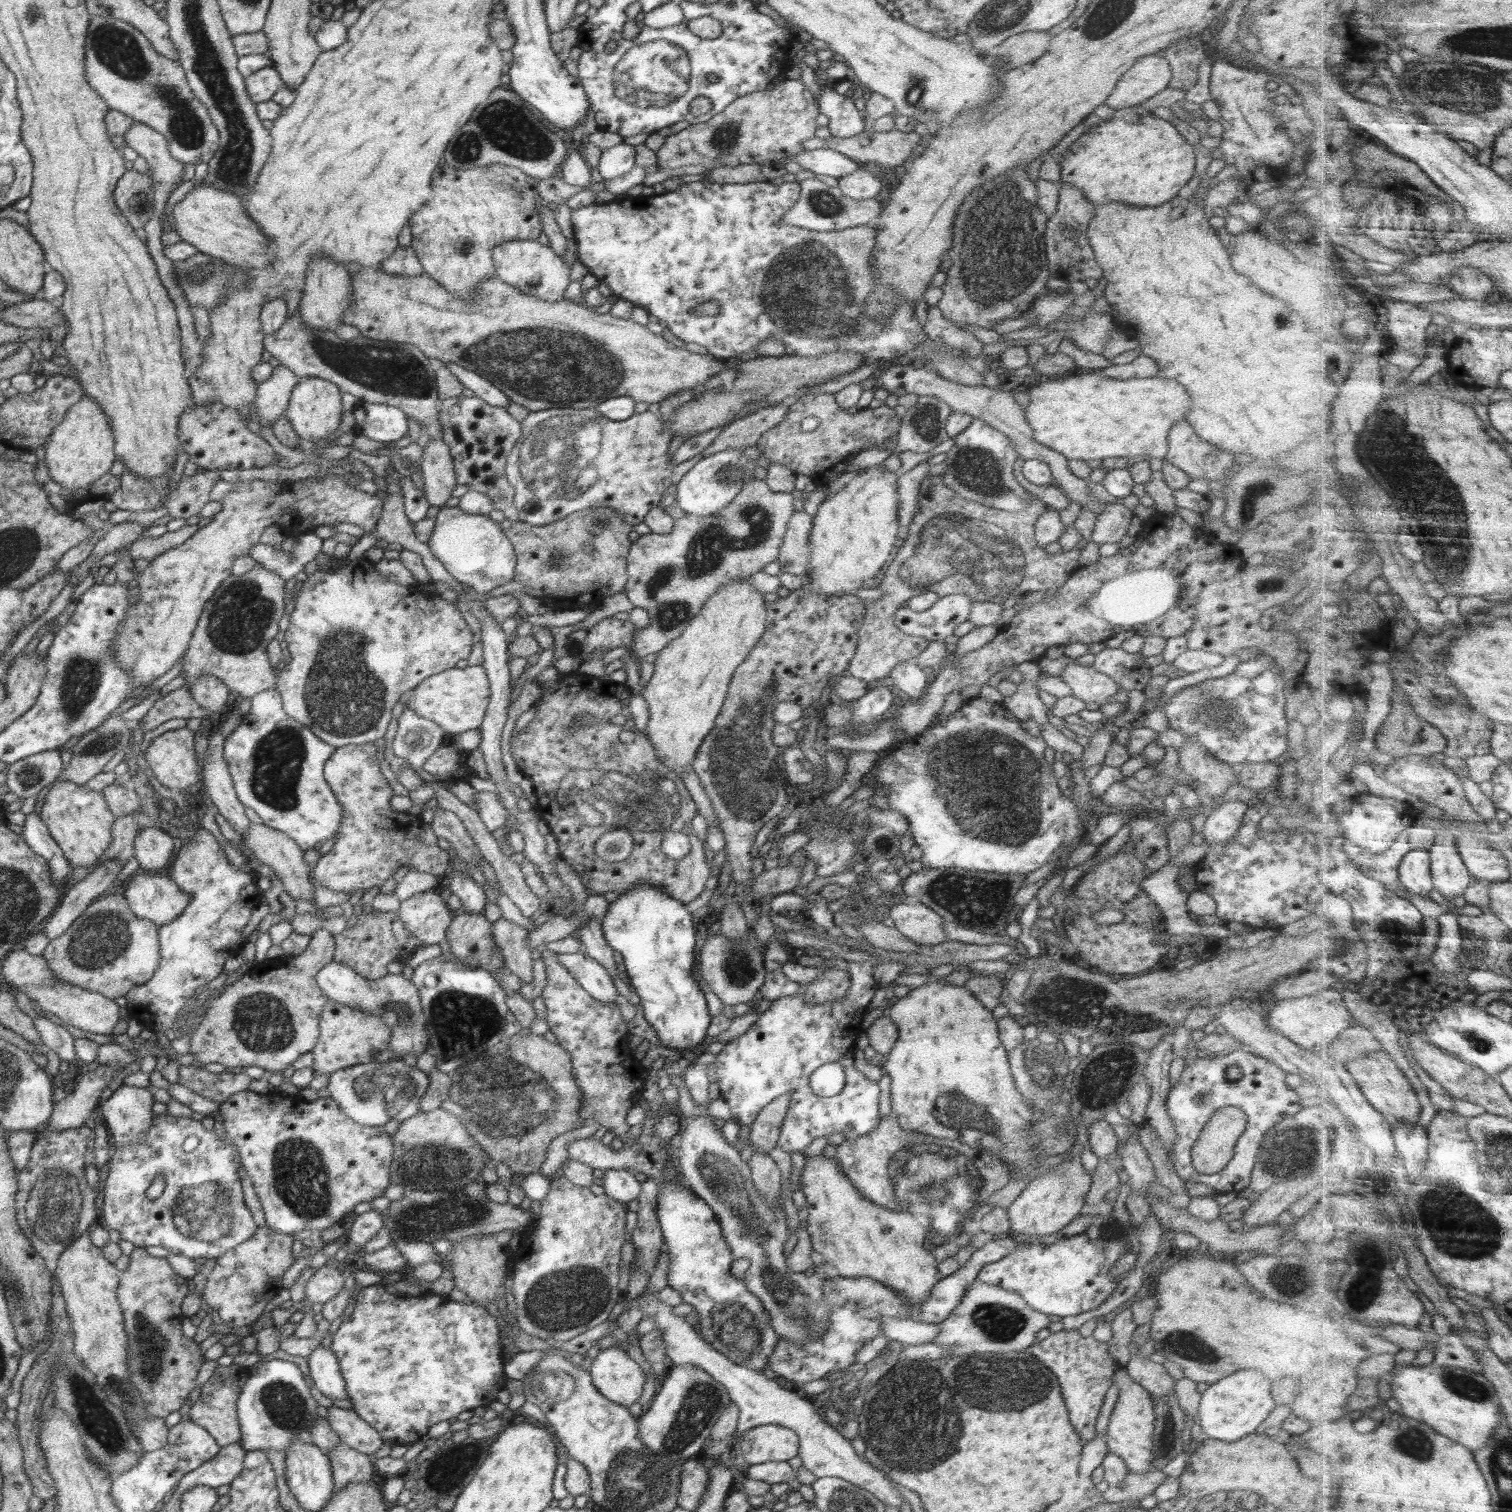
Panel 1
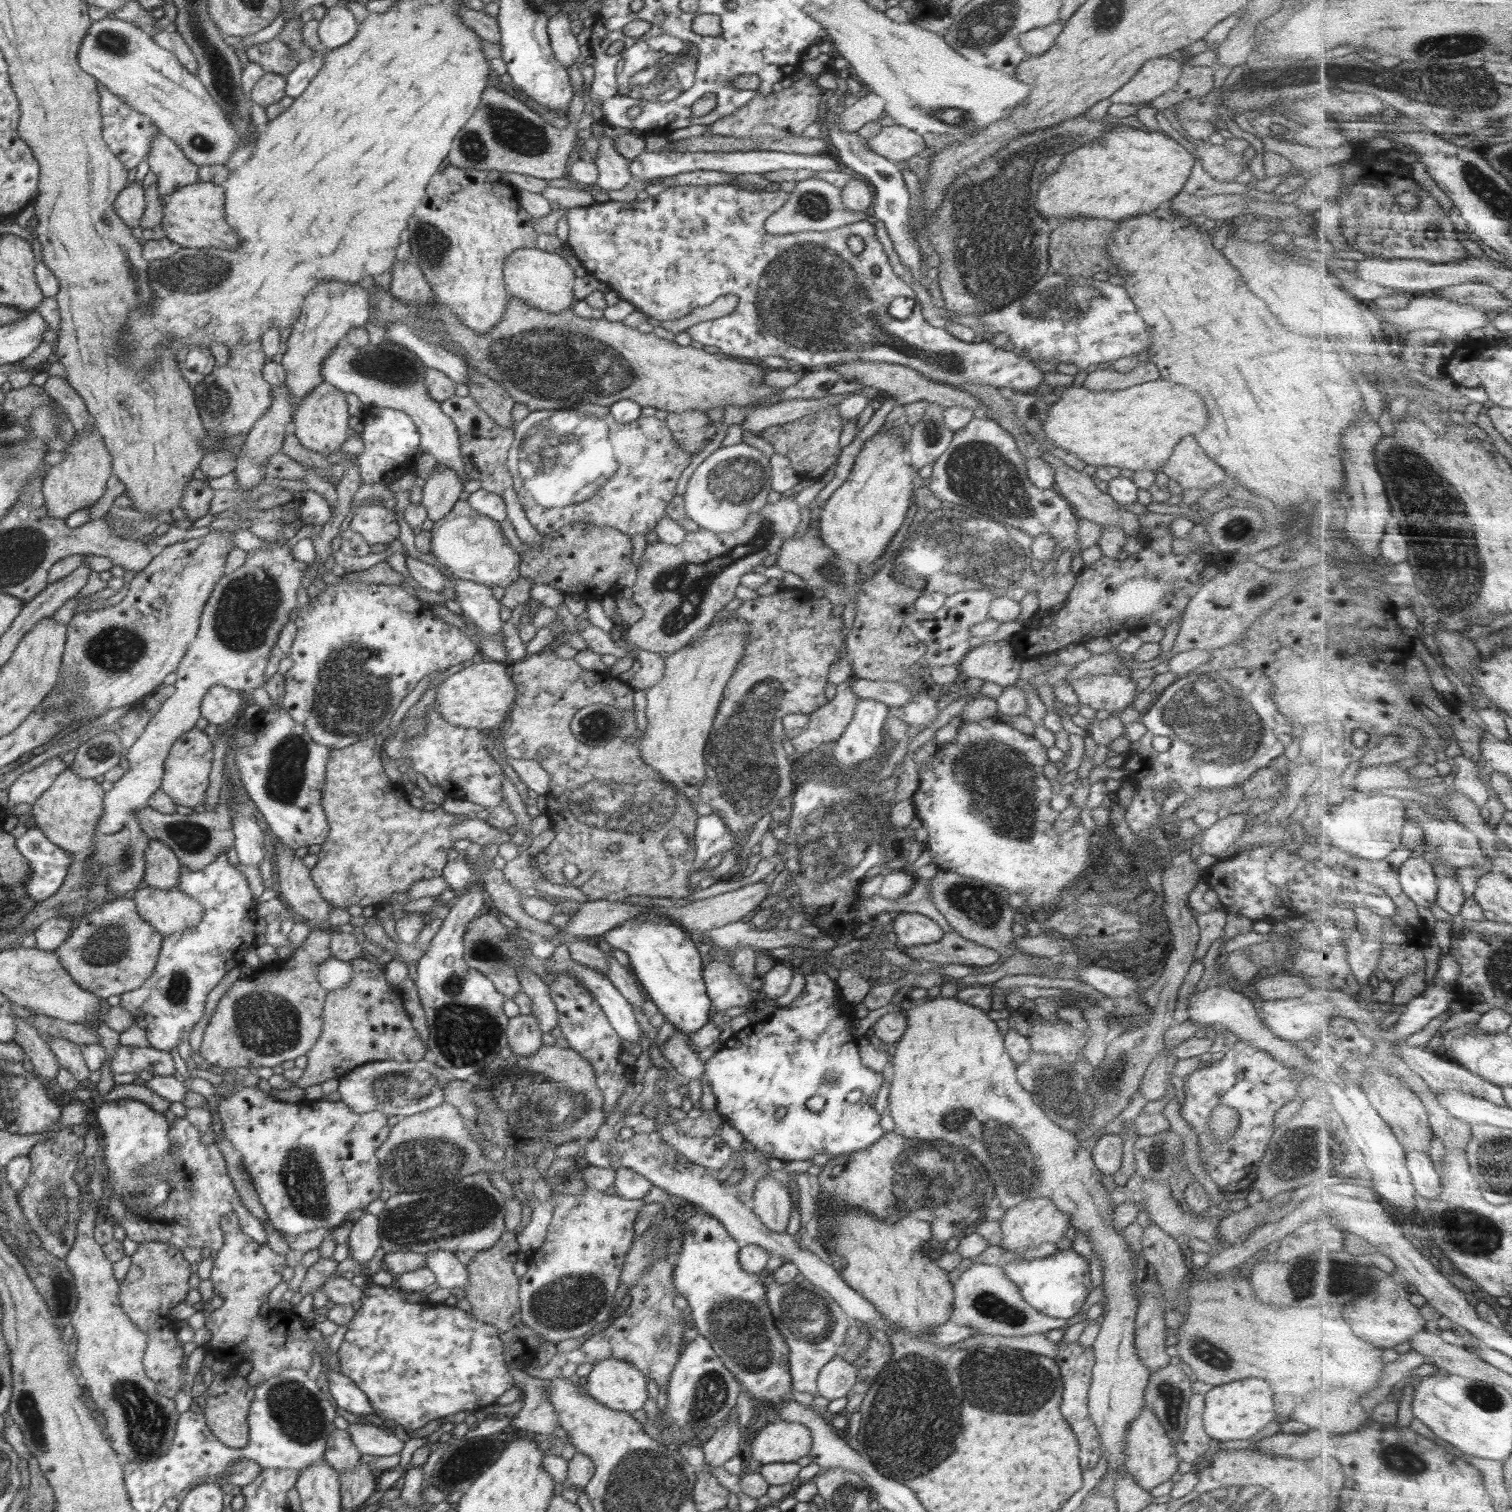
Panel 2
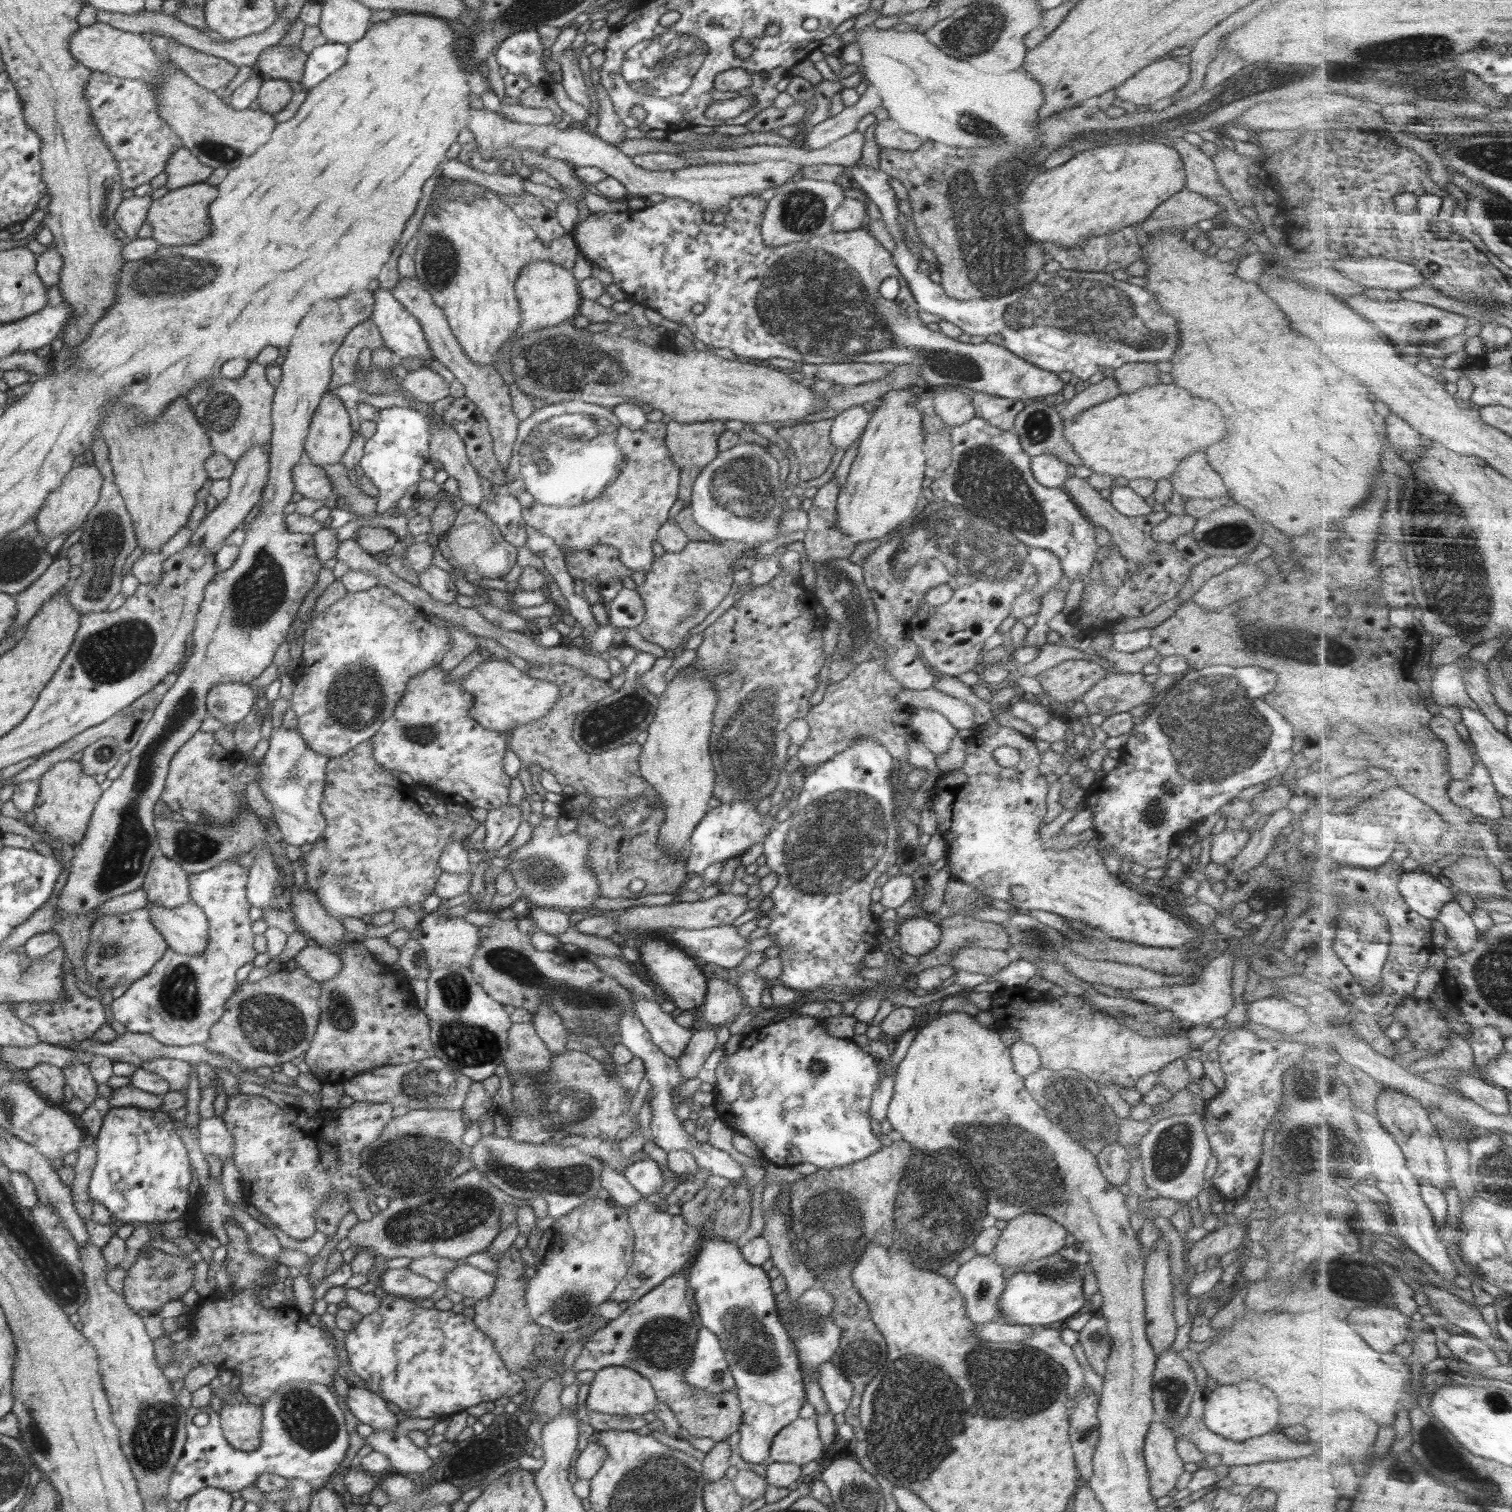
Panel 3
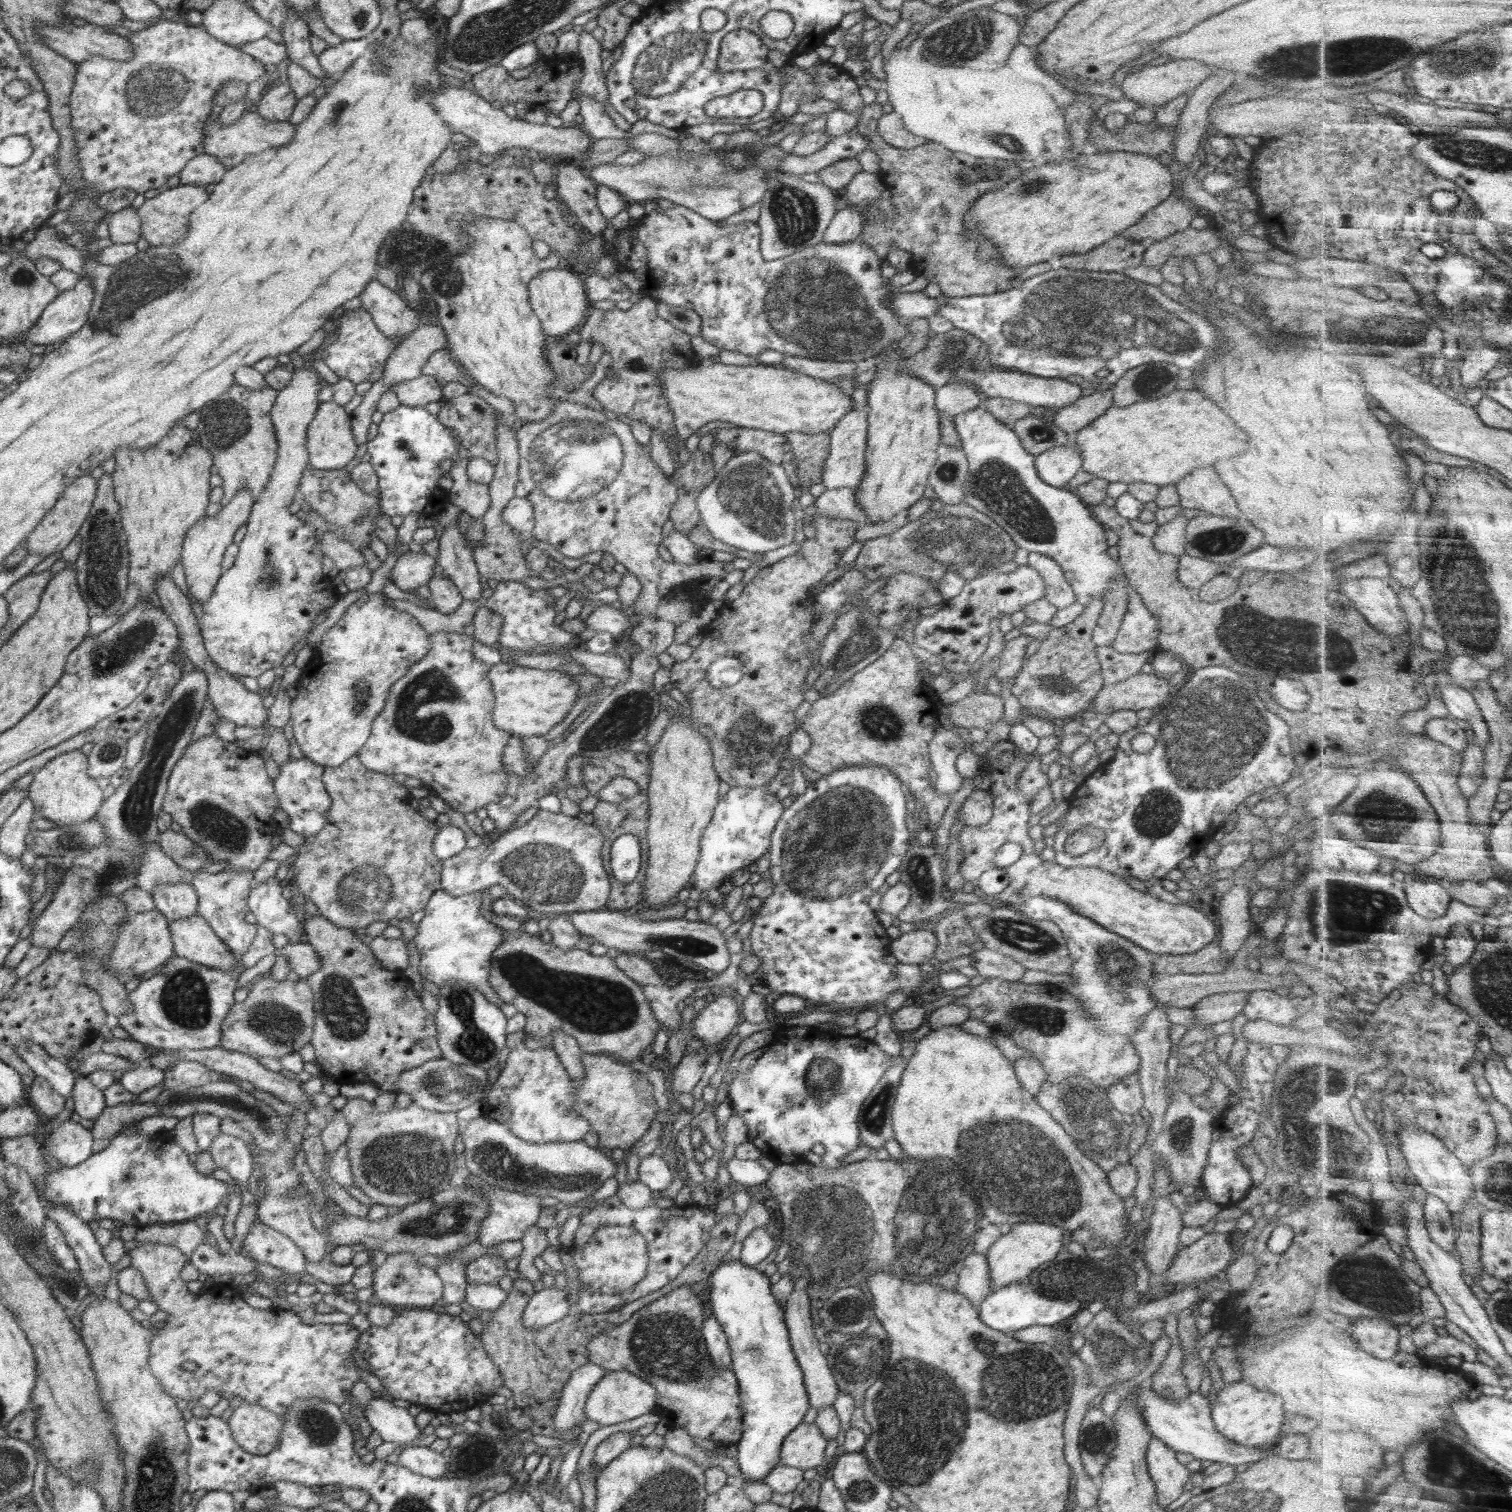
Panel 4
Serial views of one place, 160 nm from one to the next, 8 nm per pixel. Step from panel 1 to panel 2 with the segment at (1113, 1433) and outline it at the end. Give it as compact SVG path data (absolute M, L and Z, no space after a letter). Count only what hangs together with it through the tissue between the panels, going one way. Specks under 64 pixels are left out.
M1148 1405L1139 1412L1139 1417L1130 1421L1125 1440L1127 1440L1125 1442L1125 1451L1123 1452L1125 1454L1125 1470L1129 1472L1136 1484L1144 1490L1149 1492L1158 1484L1169 1480L1178 1470L1180 1458L1174 1444L1172 1444L1164 1427Z

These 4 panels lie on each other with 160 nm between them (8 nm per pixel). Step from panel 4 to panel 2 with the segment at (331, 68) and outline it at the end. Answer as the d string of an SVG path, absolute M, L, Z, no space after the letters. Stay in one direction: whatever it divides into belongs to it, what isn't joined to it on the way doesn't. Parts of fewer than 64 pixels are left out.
M318 46L310 60L298 63L298 66L285 76L287 82L286 95L296 98L306 90L311 78L314 78L314 75L318 74L318 71L323 67L323 58L328 51L330 49Z

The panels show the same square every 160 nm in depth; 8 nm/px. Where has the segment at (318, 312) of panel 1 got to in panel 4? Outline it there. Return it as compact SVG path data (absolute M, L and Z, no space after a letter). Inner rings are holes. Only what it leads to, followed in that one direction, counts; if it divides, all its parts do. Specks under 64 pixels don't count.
M314 351L307 356L307 359L303 361L303 365L299 368L294 369L292 373L291 381L288 383L288 387L283 388L282 390L277 391L277 398L274 401L273 408L271 409L271 421L273 422L273 427L275 430L275 435L277 438L278 448L277 459L274 465L274 468L271 472L271 477L269 478L269 483L264 487L263 493L260 497L257 498L257 501L253 503L251 508L251 513L249 514L248 520L246 522L246 534L239 544L239 551L236 555L234 564L228 569L224 570L222 576L218 579L216 586L214 587L212 596L208 600L208 604L202 606L203 616L199 626L199 632L203 637L204 647L208 652L209 658L212 659L214 665L218 666L221 670L228 672L230 675L240 675L243 677L252 677L258 678L267 670L280 667L283 664L283 660L286 655L289 654L294 646L304 639L308 638L310 634L313 621L318 617L322 612L329 612L340 599L337 592L334 590L334 586L331 577L328 577L322 571L322 557L323 552L321 551L320 544L317 544L316 535L315 535L315 525L313 519L299 519L296 515L293 515L288 511L288 506L294 500L294 494L298 491L299 482L301 481L304 470L307 469L309 465L309 452L307 451L307 430L308 425L314 419L316 415L316 410L318 409L318 393L322 390L322 383L319 379L319 374L316 372L314 367L312 367L312 361L315 353L319 354L319 351ZM202 671L182 675L171 689L169 698L160 705L155 719L147 728L148 738L142 758L129 770L127 781L103 801L95 814L111 838L109 843L95 846L68 861L64 882L58 886L49 905L35 920L29 935L32 945L56 949L65 933L79 922L82 911L91 902L101 896L120 896L136 886L137 868L141 864L139 856L145 851L145 844L158 840L160 832L157 816L167 793L167 780L173 766L187 750L197 718L204 709L207 688L207 678Z

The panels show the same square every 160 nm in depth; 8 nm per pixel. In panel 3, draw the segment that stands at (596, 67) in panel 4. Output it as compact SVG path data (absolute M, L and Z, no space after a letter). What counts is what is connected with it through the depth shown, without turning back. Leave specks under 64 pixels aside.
M594 85L597 93L598 98L598 104L600 105L598 107L599 113L598 113L598 119L592 124L592 130L596 136L598 136L598 139L604 140L607 144L610 144L611 146L616 147L618 143L622 143L624 139L626 139L626 129L627 127L620 121L620 117L616 114L616 111L614 110L614 105L612 104L612 101L610 100L610 97L608 96L608 93L606 92L606 89L601 85Z

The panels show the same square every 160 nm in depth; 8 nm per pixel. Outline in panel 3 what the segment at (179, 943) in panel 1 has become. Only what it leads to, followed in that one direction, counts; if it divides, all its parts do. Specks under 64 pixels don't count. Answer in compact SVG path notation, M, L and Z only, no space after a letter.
M225 860L216 866L187 876L190 883L190 896L204 911L209 922L208 944L203 952L187 955L168 949L146 976L135 980L129 988L113 1000L113 1017L128 1031L150 1035L166 1046L190 1046L203 1044L209 1037L211 1026L220 1020L228 997L237 989L236 970L254 960L257 955L253 942L252 920L248 917L251 904L246 896L249 869L237 861Z

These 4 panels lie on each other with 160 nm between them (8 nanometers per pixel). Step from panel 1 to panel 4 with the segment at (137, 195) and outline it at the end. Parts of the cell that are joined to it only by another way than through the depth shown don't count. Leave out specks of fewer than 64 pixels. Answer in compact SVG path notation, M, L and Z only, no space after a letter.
M125 207L107 215L110 239L116 244L136 244L141 237L141 218L136 209Z

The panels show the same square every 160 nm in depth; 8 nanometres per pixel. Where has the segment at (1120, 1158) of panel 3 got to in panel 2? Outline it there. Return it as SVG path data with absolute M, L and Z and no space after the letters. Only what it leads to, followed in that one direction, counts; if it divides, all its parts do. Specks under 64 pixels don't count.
M1108 1134L1097 1140L1091 1150L1095 1166L1105 1175L1113 1175L1120 1170L1123 1159L1123 1139L1120 1135Z

